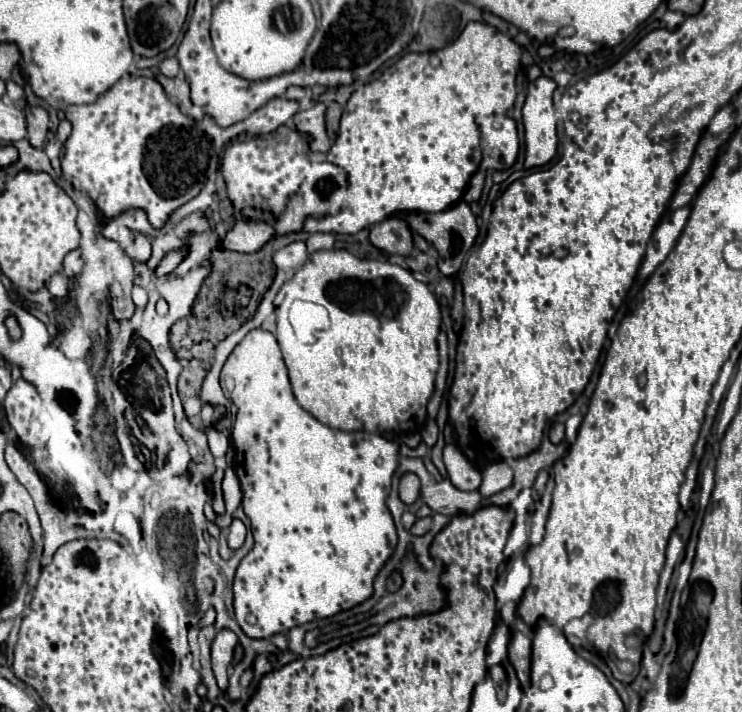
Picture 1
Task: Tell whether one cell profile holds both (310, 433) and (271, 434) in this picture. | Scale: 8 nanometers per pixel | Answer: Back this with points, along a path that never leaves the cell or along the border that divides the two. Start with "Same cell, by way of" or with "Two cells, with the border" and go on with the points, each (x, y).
Same cell, by way of (291, 433)

